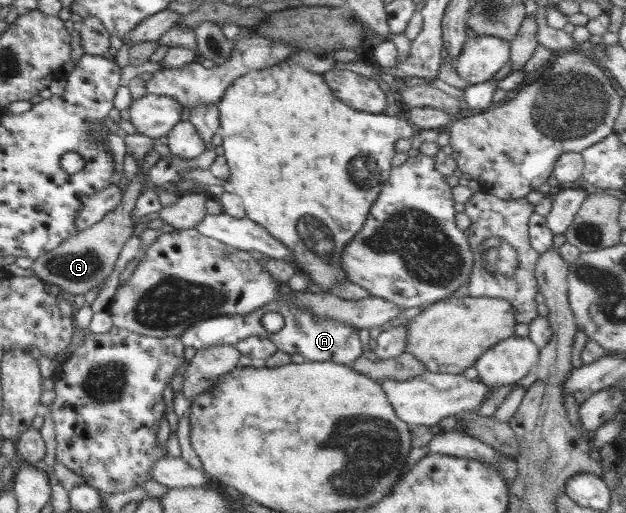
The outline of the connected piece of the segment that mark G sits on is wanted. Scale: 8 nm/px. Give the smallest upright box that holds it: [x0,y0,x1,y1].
[27,134,154,295]

